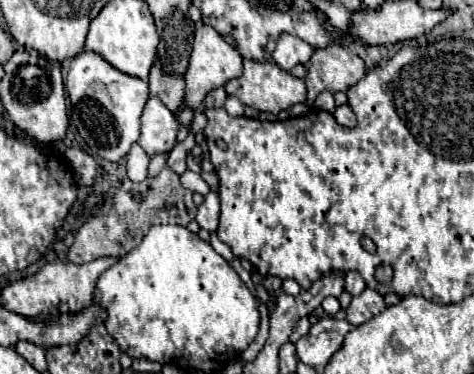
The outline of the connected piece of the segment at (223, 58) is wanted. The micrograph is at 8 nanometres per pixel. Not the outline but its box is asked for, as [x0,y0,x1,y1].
[177,25,243,141]

